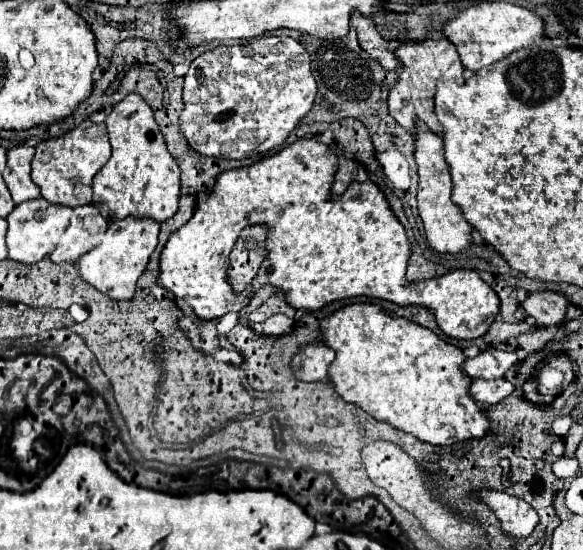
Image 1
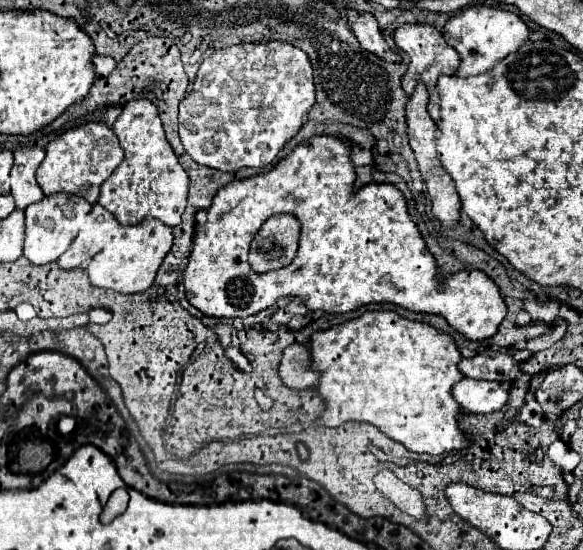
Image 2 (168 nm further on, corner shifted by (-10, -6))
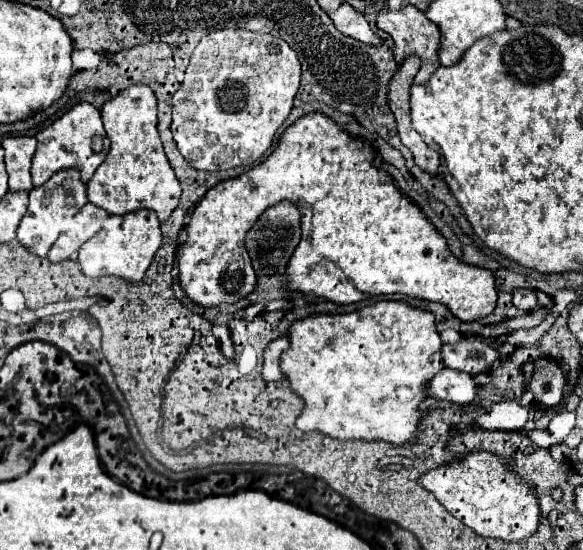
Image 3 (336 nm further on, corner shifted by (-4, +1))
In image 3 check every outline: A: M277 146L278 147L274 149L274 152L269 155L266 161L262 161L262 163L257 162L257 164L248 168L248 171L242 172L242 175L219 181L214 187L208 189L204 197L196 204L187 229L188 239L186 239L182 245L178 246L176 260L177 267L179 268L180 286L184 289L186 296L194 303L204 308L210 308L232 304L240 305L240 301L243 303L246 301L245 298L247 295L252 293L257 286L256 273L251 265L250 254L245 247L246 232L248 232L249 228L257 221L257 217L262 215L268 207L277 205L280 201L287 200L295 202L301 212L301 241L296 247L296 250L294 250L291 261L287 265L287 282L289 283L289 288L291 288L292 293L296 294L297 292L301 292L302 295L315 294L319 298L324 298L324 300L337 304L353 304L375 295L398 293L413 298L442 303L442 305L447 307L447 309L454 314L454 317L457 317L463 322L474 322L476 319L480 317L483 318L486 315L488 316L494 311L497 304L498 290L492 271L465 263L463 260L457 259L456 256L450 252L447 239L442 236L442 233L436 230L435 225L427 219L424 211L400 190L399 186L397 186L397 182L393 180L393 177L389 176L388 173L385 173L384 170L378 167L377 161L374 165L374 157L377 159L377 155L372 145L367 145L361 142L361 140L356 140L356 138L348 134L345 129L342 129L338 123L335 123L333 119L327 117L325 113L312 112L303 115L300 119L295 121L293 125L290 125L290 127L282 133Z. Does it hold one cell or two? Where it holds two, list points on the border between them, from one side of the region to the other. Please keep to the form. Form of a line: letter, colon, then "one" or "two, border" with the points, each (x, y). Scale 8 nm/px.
A: one

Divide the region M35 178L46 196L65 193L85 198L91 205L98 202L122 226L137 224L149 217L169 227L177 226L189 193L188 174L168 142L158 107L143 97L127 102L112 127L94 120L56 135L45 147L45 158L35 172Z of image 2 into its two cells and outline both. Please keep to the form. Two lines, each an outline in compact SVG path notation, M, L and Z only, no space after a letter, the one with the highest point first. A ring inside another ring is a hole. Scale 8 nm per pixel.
M147 98L130 100L123 106L112 130L124 151L124 158L102 183L97 200L99 205L113 214L122 226L137 224L149 217L169 227L180 224L187 206L189 179L168 142L158 107Z
M94 120L56 135L45 147L45 158L35 178L46 196L72 194L85 198L92 205L98 200L102 183L120 166L123 158L124 151L112 127Z

